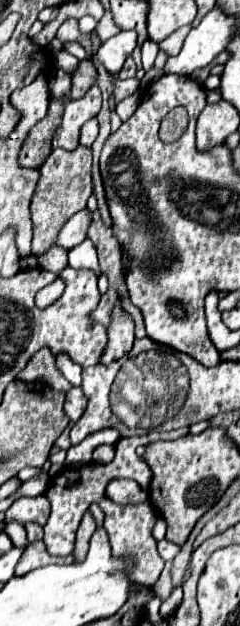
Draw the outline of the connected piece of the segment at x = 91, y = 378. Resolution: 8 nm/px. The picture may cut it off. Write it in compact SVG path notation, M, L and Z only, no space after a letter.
M113 361L111 365L95 365L83 369L83 391L89 399L89 405L83 413L83 417L73 425L71 429L71 443L81 443L87 435L115 427L117 417L109 409L109 387L121 367L121 361Z

